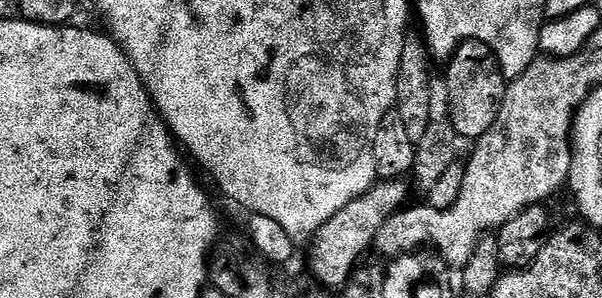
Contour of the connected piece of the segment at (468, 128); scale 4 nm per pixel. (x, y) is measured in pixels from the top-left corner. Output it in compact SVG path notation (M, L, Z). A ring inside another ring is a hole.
M465 39L464 44L447 60L446 67L449 113L453 128L461 140L480 139L490 129L490 125L494 125L498 109L504 100L506 80L503 71L500 70L500 62L484 43L479 43L476 39Z

